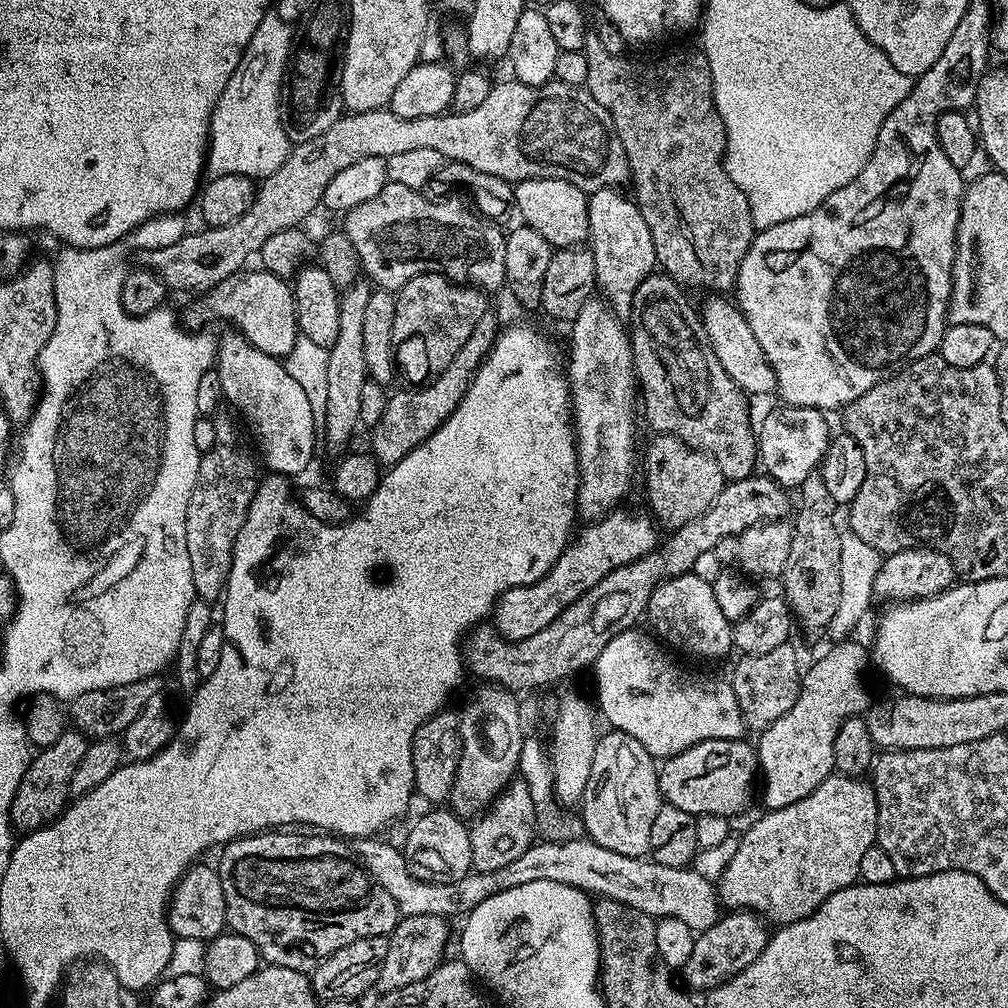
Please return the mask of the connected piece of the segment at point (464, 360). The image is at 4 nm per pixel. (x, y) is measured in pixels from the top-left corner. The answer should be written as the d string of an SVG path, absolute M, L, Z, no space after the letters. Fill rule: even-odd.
M489 310L478 318L470 338L466 338L466 346L454 354L454 362L446 370L439 372L435 378L427 384L416 387L409 387L409 392L392 392L388 398L388 405L378 418L376 424L371 425L372 448L371 455L375 456L381 465L391 466L397 464L410 450L417 448L430 434L434 434L454 414L454 410L462 402L466 390L472 384L472 379L476 376L476 371L482 366L482 362L490 354L490 350L496 345L496 337L502 331L502 324L496 321L495 311Z

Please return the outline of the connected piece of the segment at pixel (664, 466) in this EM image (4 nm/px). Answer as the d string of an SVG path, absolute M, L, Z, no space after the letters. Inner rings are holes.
M656 434L651 438L652 445L649 446L648 453L645 456L643 453L642 456L644 480L648 483L647 507L663 527L665 524L668 530L675 530L698 518L698 514L706 514L714 498L722 494L726 481L714 457L690 447L689 444L683 444L676 436Z

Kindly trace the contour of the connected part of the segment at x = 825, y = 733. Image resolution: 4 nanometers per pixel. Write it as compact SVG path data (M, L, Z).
M844 638L836 644L821 660L816 660L812 665L807 665L800 682L798 702L778 718L770 727L759 733L760 744L755 745L758 772L762 777L762 792L764 788L764 808L785 808L818 790L828 776L833 775L836 763L834 762L834 738L842 726L851 716L867 713L870 707L868 692L860 681L864 667L870 664L870 652L867 647L855 644L852 638Z

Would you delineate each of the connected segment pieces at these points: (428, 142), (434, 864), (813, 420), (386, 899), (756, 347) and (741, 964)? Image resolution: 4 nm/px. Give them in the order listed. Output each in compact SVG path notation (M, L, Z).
M507 79L501 84L500 81L493 83L486 102L482 102L482 106L477 106L475 110L452 110L445 115L430 118L398 118L391 110L383 108L373 112L341 115L340 120L334 122L330 130L326 130L326 134L318 134L318 138L310 138L310 142L295 145L282 166L278 166L272 176L265 176L259 181L256 198L250 210L242 214L242 218L226 226L205 227L204 232L189 231L170 246L161 243L159 248L149 248L143 253L143 267L159 276L160 281L173 293L207 294L225 280L233 279L245 267L243 264L247 262L248 256L255 257L259 253L266 238L274 238L274 234L287 228L300 228L303 220L316 207L321 207L326 186L330 186L330 178L334 178L338 170L346 170L346 166L351 166L362 158L387 158L409 150L422 150L426 146L430 150L438 150L445 161L474 166L474 170L482 170L482 174L494 174L509 182L558 178L589 194L629 183L626 150L622 150L622 142L614 130L614 122L610 122L610 114L606 114L606 110L602 110L602 106L594 102L587 88L575 88L555 82L543 84L541 88L531 88L518 79Z
M451 810L445 812L428 812L412 824L408 837L402 843L402 851L410 874L419 880L434 882L458 882L458 878L473 871L470 854L469 825Z
M784 404L773 412L764 416L764 421L758 424L758 464L763 475L770 477L775 484L780 484L786 490L799 489L811 472L817 471L824 461L824 455L828 449L830 431L828 432L828 420L823 411L810 406L794 406Z
M265 830L251 836L242 836L239 840L233 840L231 844L223 845L221 852L224 853L220 856L218 871L220 873L220 881L222 882L222 894L226 902L227 927L240 936L250 938L250 942L254 942L254 946L260 952L261 961L308 974L311 973L317 964L321 964L327 956L334 954L334 950L342 950L342 946L350 946L350 942L354 942L358 938L391 936L392 931L396 929L396 925L400 923L402 917L400 911L394 906L394 898L390 898L390 894L386 894L384 887L377 880L372 879L372 876L365 870L363 864L360 863L360 859L356 857L351 843L345 842L343 839L337 838L332 834L310 834L314 836L303 836L300 832L303 831Z
M712 294L702 308L702 319L704 321L704 333L708 335L710 346L722 362L722 370L730 374L730 378L737 384L741 392L752 396L768 396L777 391L776 375L766 358L762 354L762 346L758 338L754 338L754 330L750 330L750 322L741 314L739 308L727 295Z
M734 910L723 915L716 920L714 926L697 933L694 950L690 953L690 958L686 958L682 969L683 983L689 989L698 988L702 992L708 992L744 972L746 966L760 957L768 945L770 932L766 927L767 923L761 917L747 910Z

